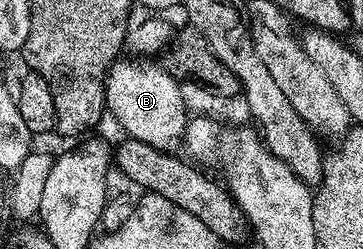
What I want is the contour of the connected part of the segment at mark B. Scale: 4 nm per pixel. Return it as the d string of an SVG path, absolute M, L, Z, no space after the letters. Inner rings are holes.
M115 61L106 71L106 110L114 113L115 120L126 129L125 133L129 137L152 145L160 151L169 151L174 148L170 146L177 142L179 145L183 141L188 121L186 102L182 99L181 88L178 87L179 79L169 69L166 71L158 66L150 66L145 70L134 62L122 61Z

